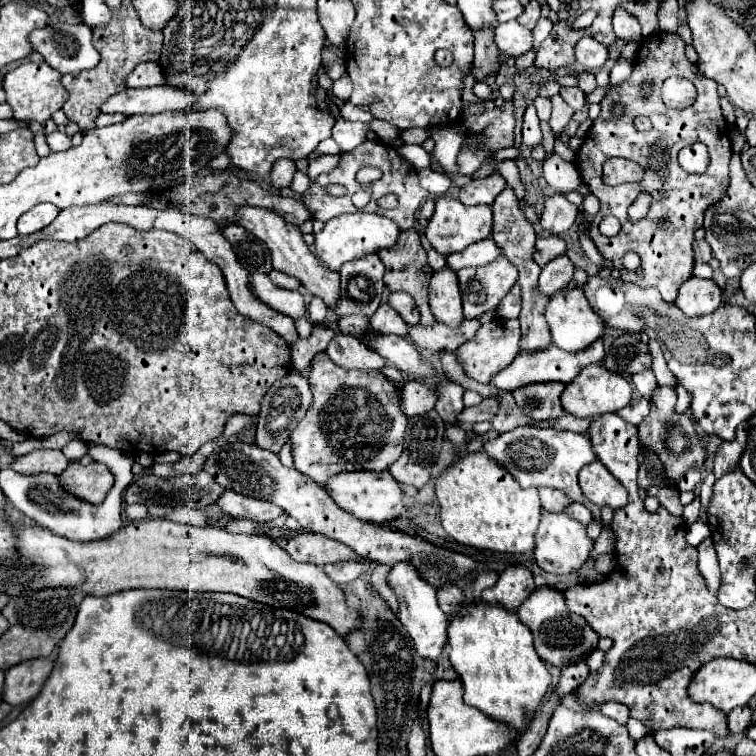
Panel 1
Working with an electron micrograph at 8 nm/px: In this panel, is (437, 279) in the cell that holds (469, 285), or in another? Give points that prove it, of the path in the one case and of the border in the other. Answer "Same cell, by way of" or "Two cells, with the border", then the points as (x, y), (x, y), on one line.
Two cells, with the border (457, 272), (459, 288), (461, 291), (461, 300), (463, 305), (463, 316), (465, 318)

